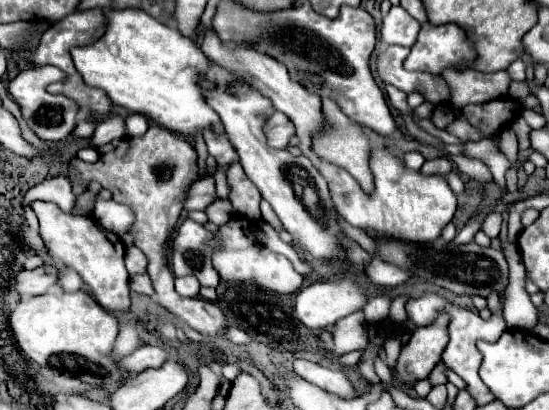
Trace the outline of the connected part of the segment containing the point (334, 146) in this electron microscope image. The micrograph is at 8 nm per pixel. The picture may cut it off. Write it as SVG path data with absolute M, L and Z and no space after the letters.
M322 96L322 116L326 118L326 124L320 132L316 132L312 136L312 150L316 156L320 156L324 162L332 162L344 170L348 170L352 174L352 178L358 180L360 188L370 194L374 190L374 182L372 182L372 174L370 174L370 144L368 144L368 136L362 132L362 128L358 124L354 124L350 118L346 118L346 114L340 110L338 102L330 96Z

